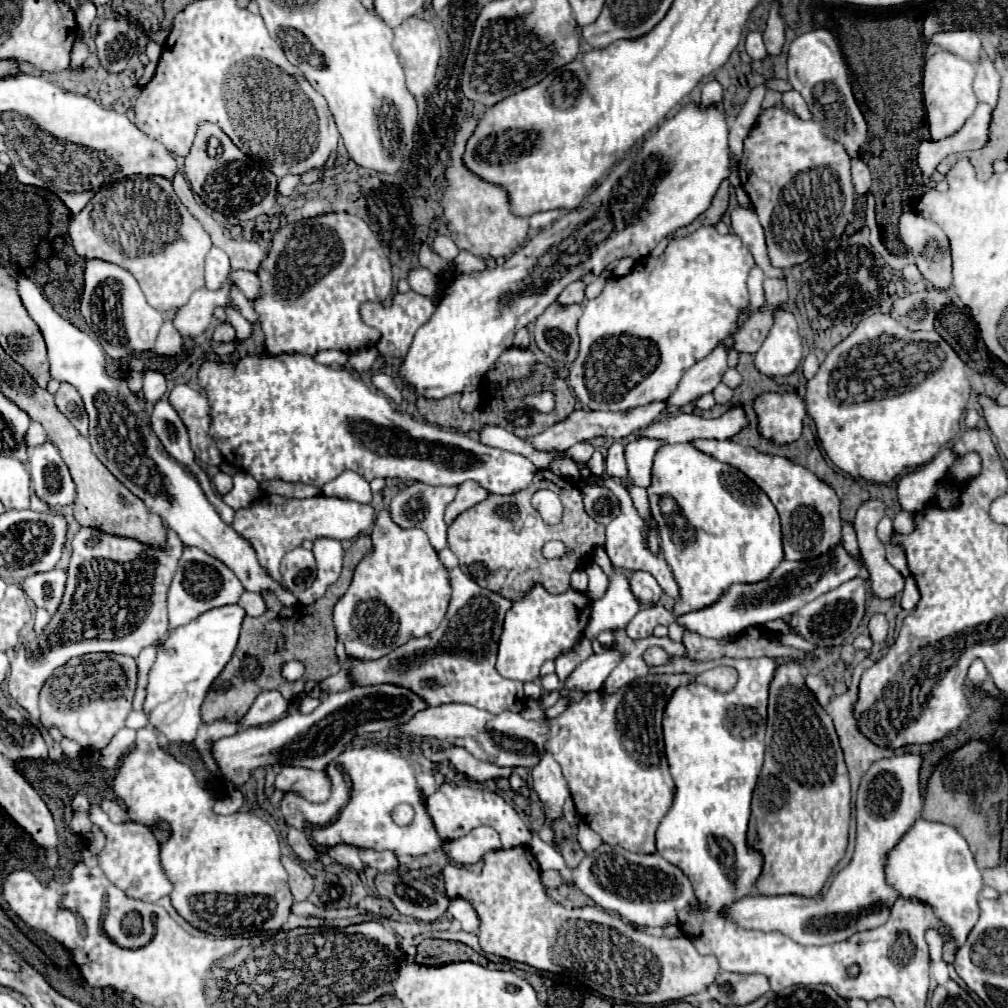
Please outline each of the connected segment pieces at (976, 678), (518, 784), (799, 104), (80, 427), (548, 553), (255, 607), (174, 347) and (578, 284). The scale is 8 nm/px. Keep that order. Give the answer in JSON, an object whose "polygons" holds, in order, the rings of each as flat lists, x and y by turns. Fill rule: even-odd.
{"polygons":[[[976,660,976,662,970,666,970,670,968,670,968,680,970,680,972,684,982,684,986,678,988,678,988,672,986,672,984,662,982,662,982,660]],[[512,774,510,776,510,788,514,790,514,792,518,792,518,794,522,794,522,796,530,796,530,786,518,776,518,774]],[[796,90,782,92,782,104,786,108,790,108,794,114,800,114,800,118,804,118,804,120,810,120,812,118,812,114,808,114,808,106,806,106,804,98]],[[62,382,58,392,54,394,54,402,58,406,58,410,72,422,72,426,80,432,80,434,88,434,88,414,84,410,82,398,78,394,78,390,72,384]],[[549,541,542,548,542,554,546,558,560,558,566,552,570,552,570,549,560,541]],[[244,592,244,594,240,596,240,602,238,602,238,604,246,610,248,616,260,616,260,614,266,612,266,604,264,604,262,596,252,594,252,592]],[[168,318,162,328,160,328,160,334,156,338,156,346,154,346,154,352,156,354,166,354,166,356,174,356,182,350,182,336,178,334,178,330,174,328,172,320]],[[576,280,564,288,564,292,558,296,558,302,560,304,574,304,574,302,580,304,584,300,584,290,586,290,586,284,582,280]]]}

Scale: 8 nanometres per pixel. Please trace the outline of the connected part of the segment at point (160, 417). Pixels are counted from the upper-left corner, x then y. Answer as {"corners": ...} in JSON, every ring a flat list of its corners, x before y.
{"corners":[[158,400,154,404,152,428,154,428,156,436,160,438,160,442,164,444,164,448,168,450,168,454,172,458,176,458,178,462,186,464,196,474,196,478,200,480,200,486,202,486,204,494,216,506,216,510,224,518,224,522,232,524,236,510,230,508,230,506,226,506,218,496,214,496,214,490,212,490,212,484,210,484,208,476,200,470,200,466,194,460,194,452,192,452,190,440,188,440,188,430,186,430,184,422,180,420,180,416,176,414,176,410,170,406,168,400]]}

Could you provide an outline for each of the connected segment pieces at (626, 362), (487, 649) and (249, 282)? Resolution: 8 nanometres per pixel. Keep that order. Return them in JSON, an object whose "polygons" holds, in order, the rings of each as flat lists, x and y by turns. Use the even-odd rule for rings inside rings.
{"polygons":[[[702,226,698,228,694,234,690,236,684,236,684,238,676,238,676,240,670,240,668,242,668,248,664,250,662,256,658,258,652,258,652,256,646,256,642,260,636,262,636,266,632,268,632,272,628,276,622,276,622,278,610,278,602,290,602,294,594,300,588,300,586,306,584,306,584,314,582,318,578,320,578,334,580,334,580,354,578,358,572,362,570,366,570,376,568,376,568,384,570,388,574,390,576,398,580,398,582,406,584,408,590,408,590,410,614,410,614,412,626,412,630,408,638,408,638,406,644,406,644,404,650,404,650,402,656,402,656,400,666,400,672,390,676,390,678,386,678,380,682,378,684,374,684,368,690,368,694,366,698,360,706,358,724,338,728,338,732,334,732,330,736,328,736,322,738,322,738,316,742,312,748,312,750,310,750,298,748,298,748,286,746,286,746,278,748,278,748,272,754,268,754,258,750,254,750,250,740,242,740,238,736,234,728,234,728,236,722,236,716,232,714,226]],[[460,568,450,570,450,584,452,598,448,614,432,634,412,638,378,660,346,658,352,684,404,686,418,694,428,706,462,702,488,710,492,714,500,714,504,710,520,712,526,700,522,684,502,678,496,670,496,652,502,634,504,614,508,612,512,602,492,590,480,588,476,582,464,576]],[[232,270,232,282,236,282,236,286,250,298,258,298,260,296,260,280,256,278,254,272,250,270]]]}

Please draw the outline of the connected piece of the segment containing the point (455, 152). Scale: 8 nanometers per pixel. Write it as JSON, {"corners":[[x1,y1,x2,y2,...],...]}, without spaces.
{"corners":[[464,116,462,126,456,132,456,140,454,146,450,150,450,166,446,168,446,190,442,196,442,218,446,220,446,228,450,230,450,238,456,242,456,246,460,250,468,250,474,256,492,256,492,258,500,258,500,256,508,256,512,254,524,240,528,234,528,218,524,216,516,216,510,212,510,198,506,188,498,186,498,184,490,184,484,178,476,176,472,170,468,170,462,162,464,156,464,148,468,138,472,136,472,132,478,126,478,118,476,116]]}

